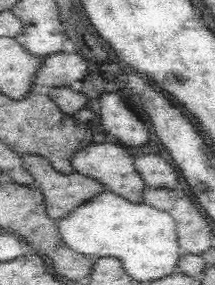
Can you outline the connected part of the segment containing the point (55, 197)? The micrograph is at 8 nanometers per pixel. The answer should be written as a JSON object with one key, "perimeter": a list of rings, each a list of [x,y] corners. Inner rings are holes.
{"perimeter":[[[24,154],[21,157],[26,169],[36,177],[37,187],[44,191],[48,215],[54,219],[60,220],[72,216],[78,208],[81,208],[84,204],[88,204],[90,200],[94,200],[98,194],[108,191],[108,186],[95,180],[94,177],[89,177],[78,172],[70,175],[58,172],[58,169],[54,168],[53,162],[48,157],[32,154]]]}

